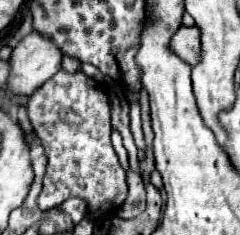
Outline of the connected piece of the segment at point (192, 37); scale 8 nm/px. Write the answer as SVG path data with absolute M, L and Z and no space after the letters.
M181 26L169 40L169 50L191 66L195 66L199 62L199 48L201 48L201 42L199 42L197 26L193 26L193 28Z

